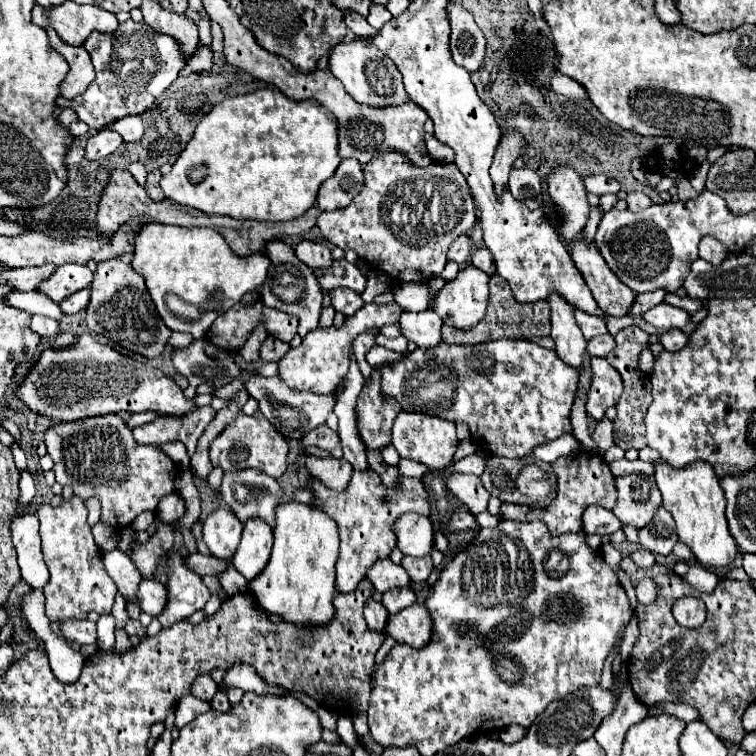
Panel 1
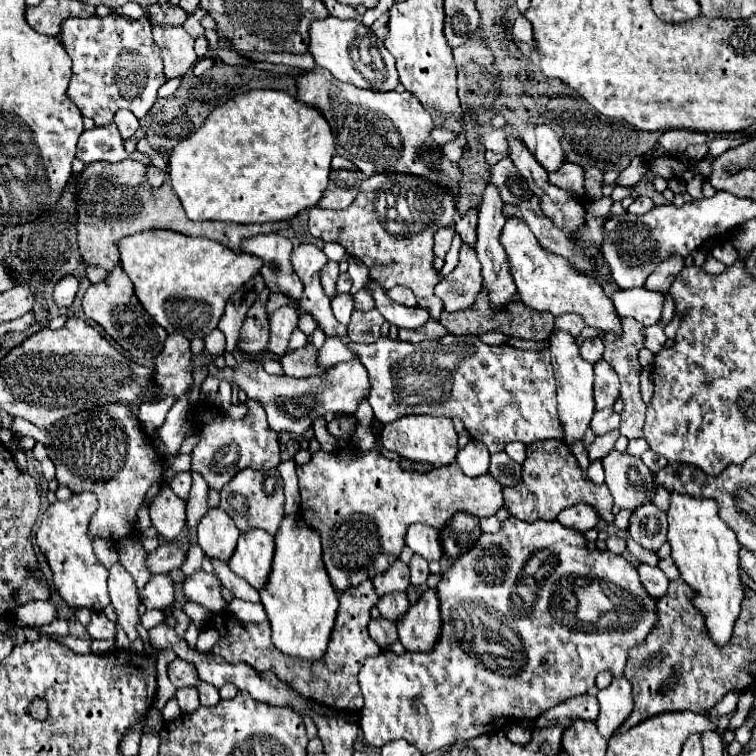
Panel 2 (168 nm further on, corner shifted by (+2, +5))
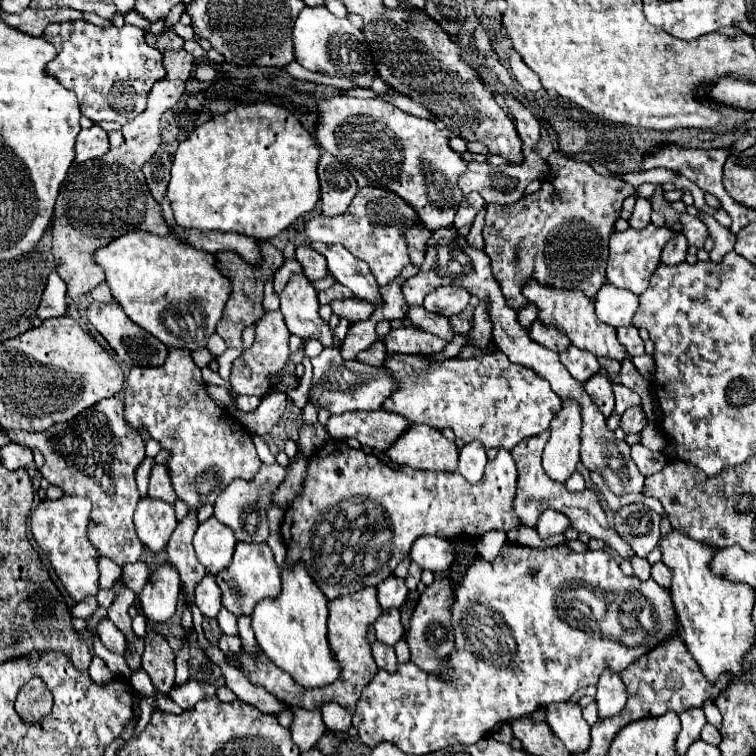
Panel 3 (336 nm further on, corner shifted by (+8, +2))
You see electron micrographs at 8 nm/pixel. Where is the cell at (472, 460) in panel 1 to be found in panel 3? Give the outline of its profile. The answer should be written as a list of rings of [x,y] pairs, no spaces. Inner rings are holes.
[[[469,442],[461,448],[459,452],[459,466],[457,466],[457,472],[471,484],[479,482],[481,476],[483,476],[483,470],[485,470],[485,464],[487,464],[487,454],[485,454],[485,448],[483,444],[477,444],[477,442]]]

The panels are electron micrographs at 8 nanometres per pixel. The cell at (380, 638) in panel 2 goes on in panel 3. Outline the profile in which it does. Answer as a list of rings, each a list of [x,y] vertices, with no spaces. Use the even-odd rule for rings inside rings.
[[[375,640],[375,642],[371,644],[371,654],[373,654],[373,658],[375,658],[375,662],[377,662],[377,666],[379,666],[381,670],[395,672],[395,668],[397,668],[397,658],[395,658],[393,646],[387,646],[387,644],[381,644],[379,640]]]

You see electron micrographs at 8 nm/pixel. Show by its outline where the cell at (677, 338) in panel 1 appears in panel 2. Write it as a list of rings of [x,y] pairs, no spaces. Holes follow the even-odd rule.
[[[649,325],[649,327],[645,327],[643,335],[645,335],[643,345],[645,345],[645,349],[649,349],[651,353],[659,353],[659,349],[661,349],[661,347],[665,345],[665,341],[667,341],[661,325]]]

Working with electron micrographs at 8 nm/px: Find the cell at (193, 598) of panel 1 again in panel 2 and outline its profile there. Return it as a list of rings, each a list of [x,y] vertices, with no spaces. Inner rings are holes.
[[[197,571],[195,575],[185,579],[183,591],[185,591],[187,599],[203,605],[211,613],[221,613],[227,609],[227,603],[221,597],[221,581],[217,575]]]

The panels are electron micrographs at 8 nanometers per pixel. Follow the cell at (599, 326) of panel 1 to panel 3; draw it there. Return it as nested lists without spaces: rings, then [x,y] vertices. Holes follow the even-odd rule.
[[[535,320],[535,324],[529,328],[529,336],[537,344],[555,352],[563,352],[565,348],[569,348],[569,338],[557,326],[545,326],[541,320]]]

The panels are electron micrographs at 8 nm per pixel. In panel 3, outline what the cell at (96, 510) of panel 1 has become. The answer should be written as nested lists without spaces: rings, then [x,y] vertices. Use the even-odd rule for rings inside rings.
[[[103,556],[99,558],[99,572],[101,572],[101,578],[99,578],[101,588],[113,586],[113,582],[121,576],[121,568],[115,562],[111,562],[109,558],[103,558]]]

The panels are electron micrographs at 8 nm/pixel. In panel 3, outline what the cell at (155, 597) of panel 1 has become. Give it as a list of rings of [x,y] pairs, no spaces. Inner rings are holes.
[[[163,564],[149,576],[149,582],[139,594],[139,600],[145,616],[151,622],[165,622],[175,614],[179,586],[179,572],[173,568],[173,564]]]

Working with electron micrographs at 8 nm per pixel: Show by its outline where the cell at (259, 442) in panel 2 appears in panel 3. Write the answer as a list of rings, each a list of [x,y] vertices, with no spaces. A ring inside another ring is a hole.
[[[169,348],[163,366],[131,368],[125,386],[125,418],[129,426],[149,430],[153,440],[171,450],[167,468],[175,494],[195,508],[215,504],[233,478],[251,480],[263,464],[251,434],[239,422],[227,418],[225,410],[207,396],[206,388],[199,366],[185,348]]]

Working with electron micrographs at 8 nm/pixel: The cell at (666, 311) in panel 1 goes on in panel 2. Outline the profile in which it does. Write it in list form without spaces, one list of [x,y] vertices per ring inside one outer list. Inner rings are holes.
[[[619,289],[611,295],[615,313],[619,317],[631,317],[641,325],[655,325],[661,317],[663,295],[651,293],[649,289]]]

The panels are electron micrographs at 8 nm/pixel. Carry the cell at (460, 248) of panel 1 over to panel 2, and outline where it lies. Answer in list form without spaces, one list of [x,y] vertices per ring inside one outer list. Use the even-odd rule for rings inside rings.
[[[453,227],[439,229],[439,233],[435,233],[435,243],[433,243],[435,257],[445,257],[447,255],[447,251],[451,247],[451,239],[453,239]]]

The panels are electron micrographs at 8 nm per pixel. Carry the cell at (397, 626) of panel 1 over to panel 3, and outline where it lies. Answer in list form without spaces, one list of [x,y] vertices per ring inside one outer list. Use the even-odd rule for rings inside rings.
[[[441,578],[441,580],[435,580],[431,586],[427,586],[411,616],[405,642],[411,650],[411,662],[427,672],[437,672],[445,664],[447,654],[453,650],[451,604],[453,604],[453,586],[449,578]]]

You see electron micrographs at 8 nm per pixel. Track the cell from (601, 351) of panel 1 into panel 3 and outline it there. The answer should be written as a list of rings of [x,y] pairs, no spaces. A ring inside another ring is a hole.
[[[575,346],[567,348],[565,352],[561,352],[559,358],[561,358],[563,366],[569,370],[569,374],[573,378],[577,378],[581,384],[601,370],[599,364],[597,364],[597,358],[591,352],[575,348]]]

